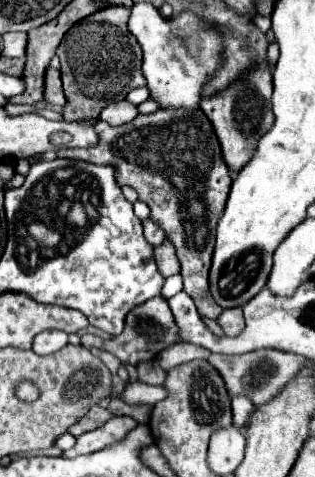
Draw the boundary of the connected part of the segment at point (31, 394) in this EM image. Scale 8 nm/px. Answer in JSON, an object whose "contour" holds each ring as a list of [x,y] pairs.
{"contour":[[[26,381],[26,383],[22,383],[18,387],[18,397],[24,399],[24,401],[34,401],[38,397],[38,391],[36,391],[36,387],[30,381]]]}

